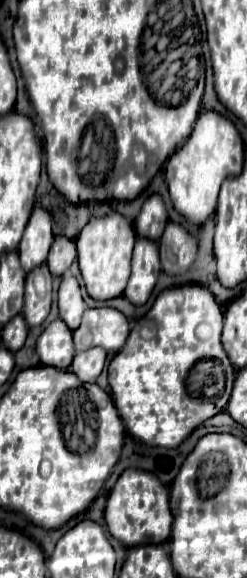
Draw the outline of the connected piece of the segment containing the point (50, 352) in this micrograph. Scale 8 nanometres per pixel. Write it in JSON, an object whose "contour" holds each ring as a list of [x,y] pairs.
{"contour":[[[61,318],[53,320],[37,338],[37,354],[41,358],[41,364],[45,366],[55,366],[65,370],[71,364],[75,356],[73,332],[67,328],[67,324]]]}

